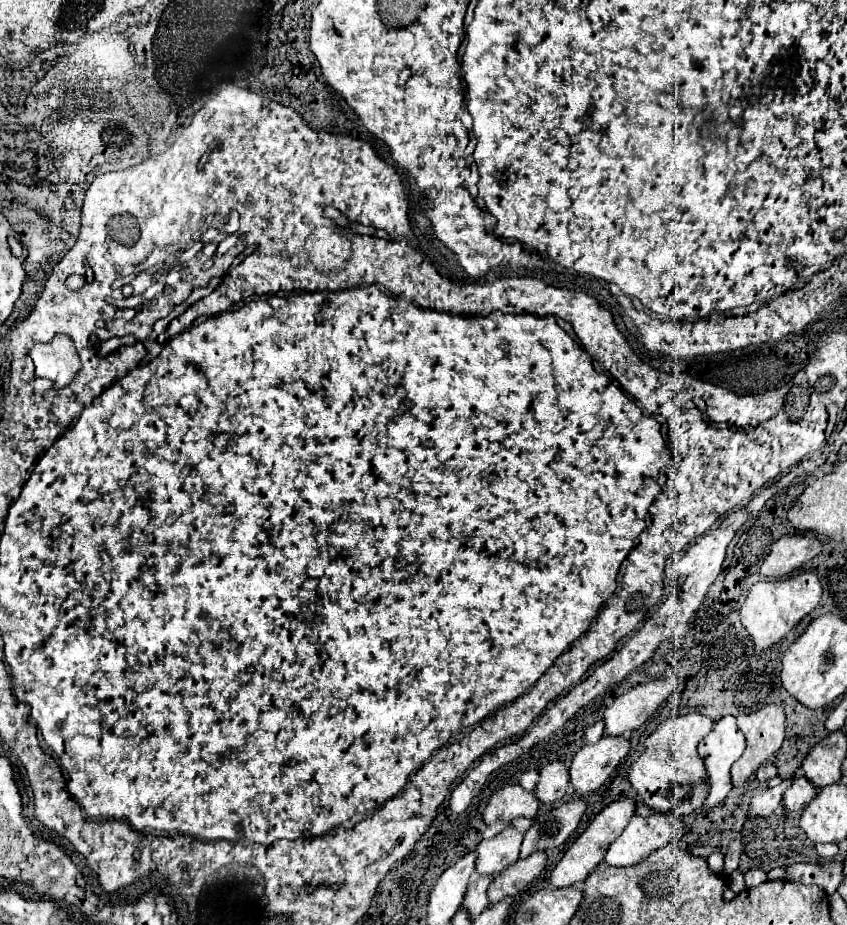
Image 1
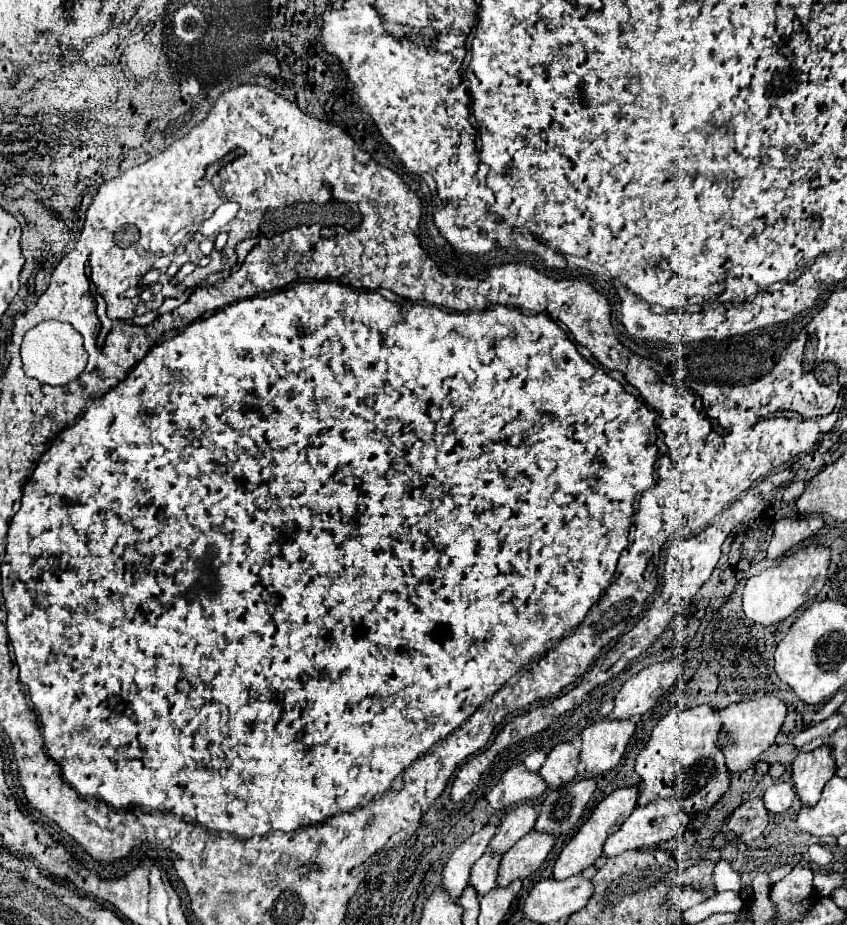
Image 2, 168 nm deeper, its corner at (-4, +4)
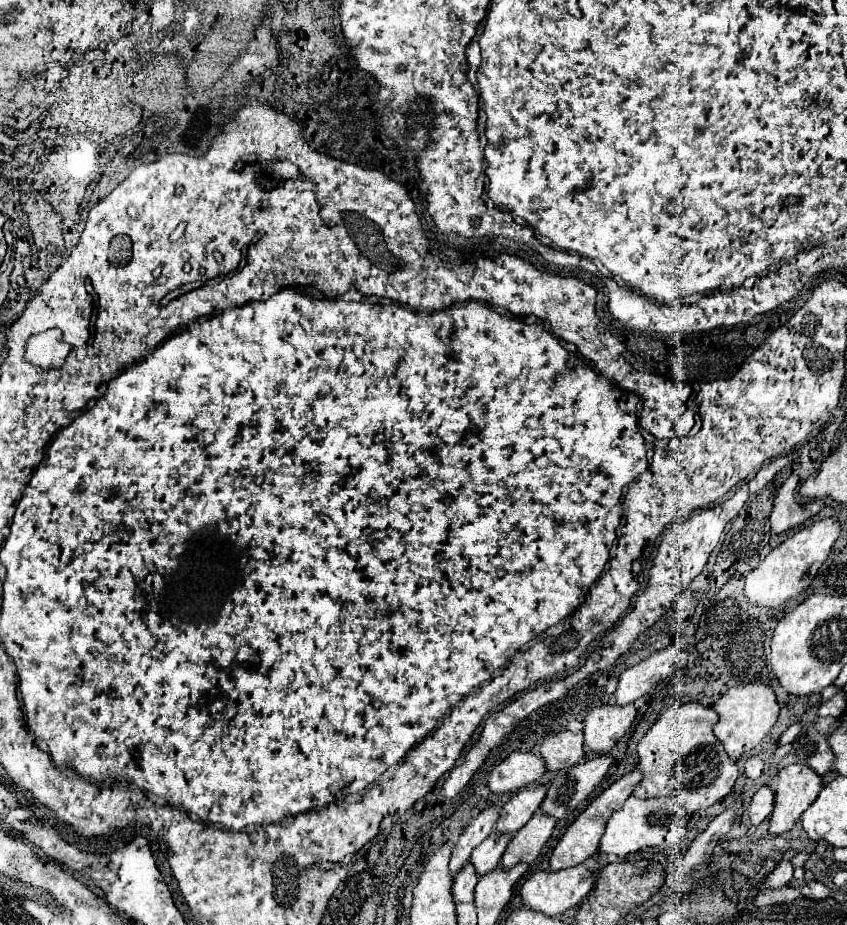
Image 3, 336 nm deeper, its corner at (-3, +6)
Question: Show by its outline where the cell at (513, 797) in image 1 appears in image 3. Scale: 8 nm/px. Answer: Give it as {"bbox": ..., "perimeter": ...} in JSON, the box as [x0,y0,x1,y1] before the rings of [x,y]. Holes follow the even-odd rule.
{"bbox":[488,752,546,794],"perimeter":[[[512,752],[504,762],[500,762],[488,778],[488,788],[494,794],[504,792],[518,792],[532,782],[540,780],[546,772],[544,760],[536,754],[524,754],[524,752]]]}

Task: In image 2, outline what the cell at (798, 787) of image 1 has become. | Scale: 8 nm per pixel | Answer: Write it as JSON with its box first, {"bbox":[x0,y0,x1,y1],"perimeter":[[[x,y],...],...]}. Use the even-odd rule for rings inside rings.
{"bbox":[763,782,795,814],"perimeter":[[[775,782],[763,794],[763,804],[771,814],[785,812],[793,802],[795,802],[795,792],[793,786],[787,782]]]}

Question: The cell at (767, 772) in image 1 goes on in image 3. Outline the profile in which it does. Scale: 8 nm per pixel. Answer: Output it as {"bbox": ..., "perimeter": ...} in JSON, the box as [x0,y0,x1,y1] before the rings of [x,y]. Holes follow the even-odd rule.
{"bbox":[746,756,764,780],"perimeter":[[[752,756],[746,760],[746,776],[752,780],[758,780],[762,776],[764,770],[764,762],[758,756]]]}

